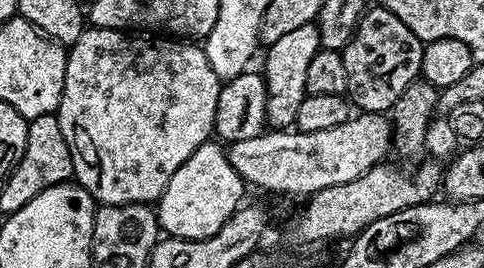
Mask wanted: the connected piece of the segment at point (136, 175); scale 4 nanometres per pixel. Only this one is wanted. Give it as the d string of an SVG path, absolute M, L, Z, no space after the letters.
M88 27L80 35L80 39L76 39L76 43L69 46L66 55L66 70L64 71L64 91L62 98L58 104L57 118L60 123L60 131L64 131L64 139L68 139L68 147L72 151L72 163L74 164L73 180L77 184L84 187L84 191L88 191L95 199L98 205L145 205L147 203L157 202L161 197L164 187L168 187L168 179L172 179L172 175L176 175L176 167L180 167L180 163L184 163L184 159L188 159L188 155L192 155L192 151L196 151L196 147L200 147L204 142L211 140L214 132L214 120L216 119L216 99L220 99L220 91L222 90L222 81L216 75L216 71L212 71L212 63L208 63L208 55L205 48L201 44L191 43L186 39L167 39L162 35L135 35L130 31L121 29L95 29Z

